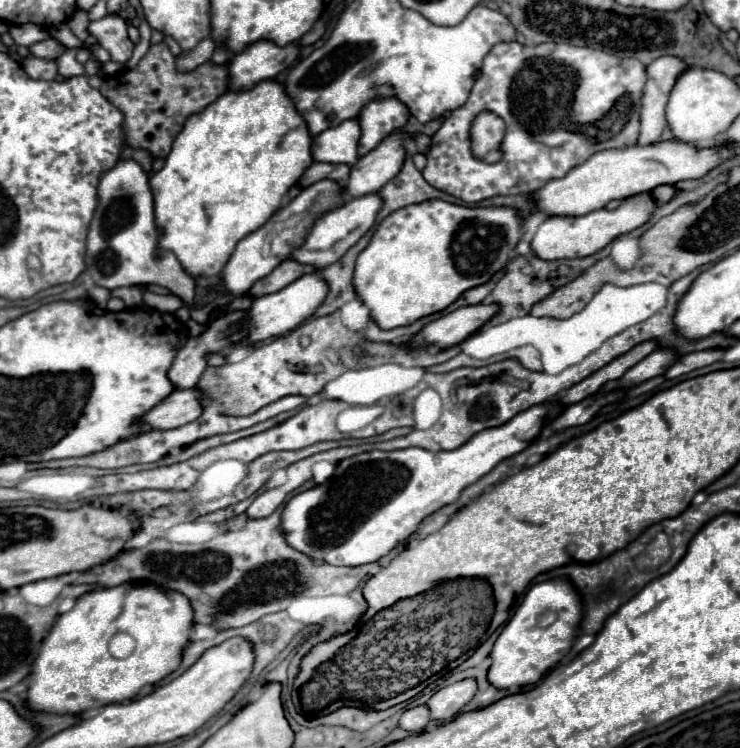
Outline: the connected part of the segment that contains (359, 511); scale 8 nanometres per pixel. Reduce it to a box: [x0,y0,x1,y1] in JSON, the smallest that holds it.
[280,402,552,566]

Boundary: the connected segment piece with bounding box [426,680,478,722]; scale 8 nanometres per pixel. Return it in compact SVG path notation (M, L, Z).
M460 680L460 682L454 682L454 684L438 690L426 702L430 716L440 722L452 720L462 710L462 706L466 706L472 700L476 690L478 690L476 680Z

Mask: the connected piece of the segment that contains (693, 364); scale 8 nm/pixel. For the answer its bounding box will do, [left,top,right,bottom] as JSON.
[666,350,724,378]

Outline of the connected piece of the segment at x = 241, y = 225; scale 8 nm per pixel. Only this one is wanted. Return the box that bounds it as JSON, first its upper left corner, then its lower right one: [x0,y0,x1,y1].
[150,80,312,278]

